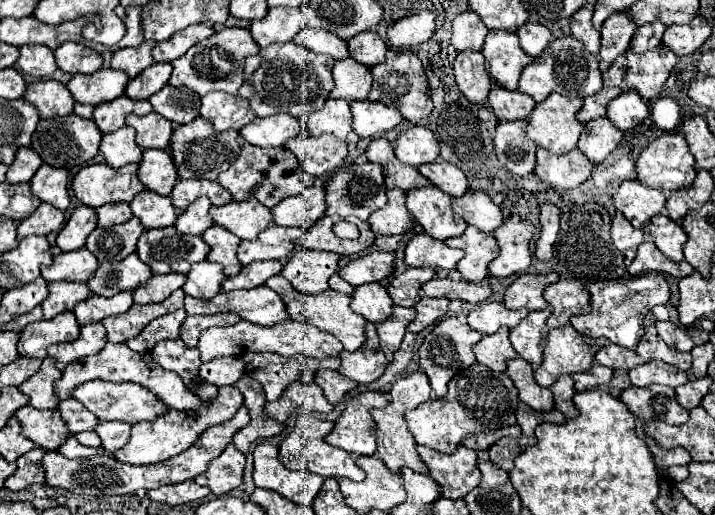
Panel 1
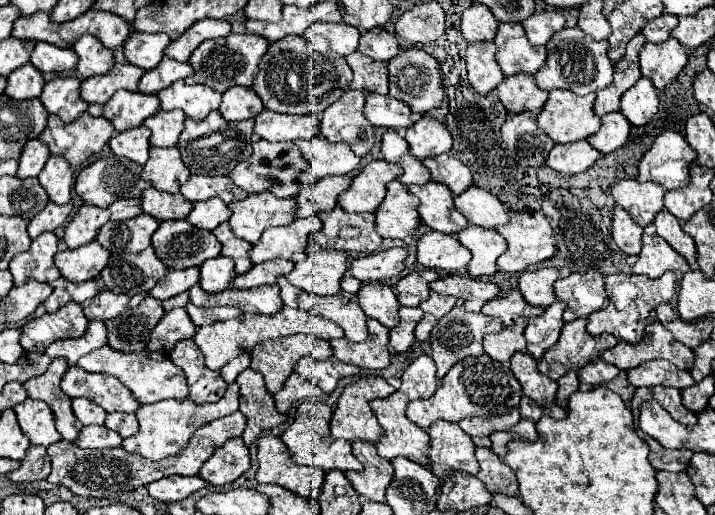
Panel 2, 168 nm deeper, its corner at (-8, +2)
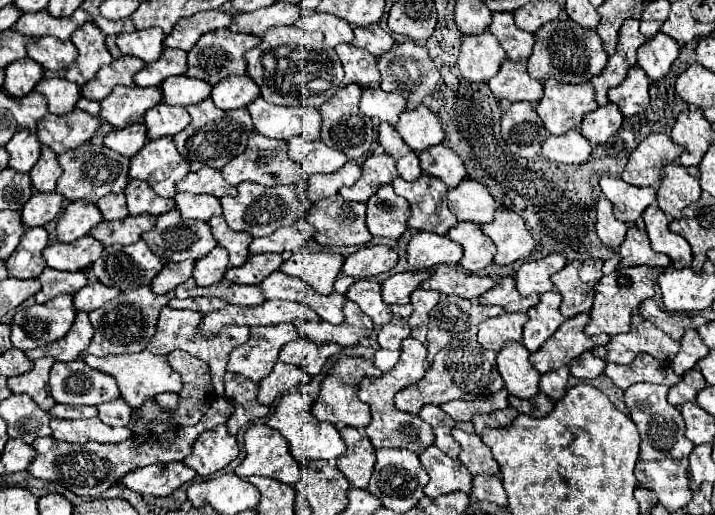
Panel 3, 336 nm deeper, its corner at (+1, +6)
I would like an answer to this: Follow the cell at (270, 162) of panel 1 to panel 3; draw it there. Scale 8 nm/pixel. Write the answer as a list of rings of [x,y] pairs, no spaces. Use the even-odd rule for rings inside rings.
[[[252,132],[248,138],[246,150],[222,168],[222,178],[230,186],[238,186],[244,180],[252,180],[252,182],[258,182],[262,186],[278,186],[278,184],[298,184],[306,176],[304,176],[304,170],[290,158],[288,142],[272,140],[268,136]]]

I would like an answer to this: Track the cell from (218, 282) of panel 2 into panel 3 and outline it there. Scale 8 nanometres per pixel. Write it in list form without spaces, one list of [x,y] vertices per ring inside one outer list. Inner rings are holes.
[[[216,246],[196,262],[194,280],[198,286],[212,286],[224,278],[226,268],[228,268],[228,254],[222,246]]]

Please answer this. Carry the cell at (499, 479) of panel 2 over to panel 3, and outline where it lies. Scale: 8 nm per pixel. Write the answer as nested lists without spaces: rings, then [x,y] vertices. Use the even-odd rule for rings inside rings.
[[[452,428],[452,436],[460,444],[458,460],[468,468],[470,474],[498,474],[498,464],[478,434],[468,434],[464,430]]]

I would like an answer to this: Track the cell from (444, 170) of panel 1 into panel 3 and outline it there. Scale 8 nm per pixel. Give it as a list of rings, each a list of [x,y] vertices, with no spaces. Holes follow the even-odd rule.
[[[444,144],[422,150],[418,154],[418,158],[420,158],[422,172],[438,176],[448,188],[458,186],[458,182],[462,182],[466,178],[466,170],[464,170],[460,156]]]

